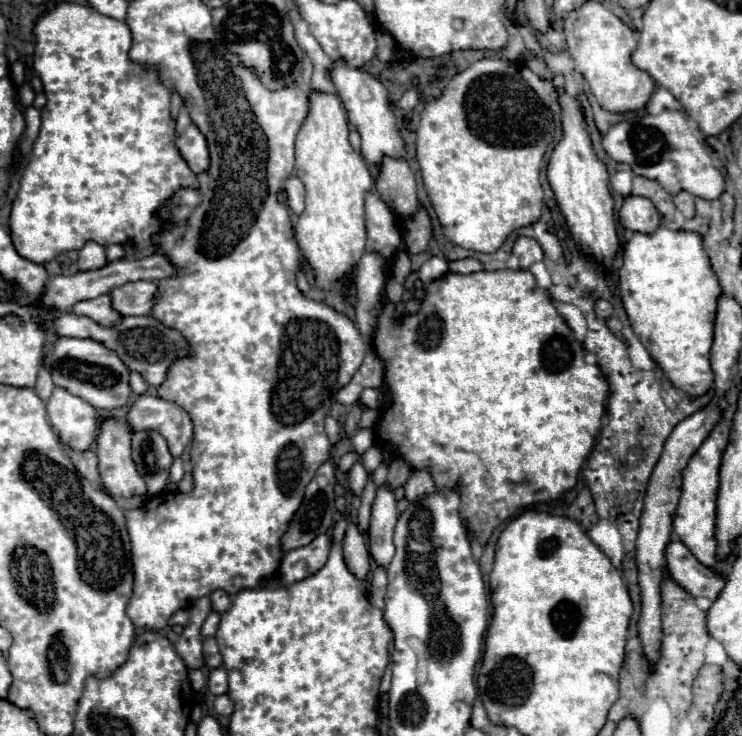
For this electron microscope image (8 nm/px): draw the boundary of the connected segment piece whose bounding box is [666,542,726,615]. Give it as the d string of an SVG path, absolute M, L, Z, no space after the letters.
M670 542L666 548L668 574L688 590L700 610L706 615L716 596L724 590L726 576L712 572L712 568L700 564L682 542Z

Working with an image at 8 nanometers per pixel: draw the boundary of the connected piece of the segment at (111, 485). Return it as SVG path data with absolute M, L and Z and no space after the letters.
M106 416L102 418L100 424L100 434L96 438L98 450L98 472L100 472L100 484L102 490L110 496L122 496L122 498L132 498L132 496L142 496L146 494L146 484L142 480L142 476L136 472L136 464L132 460L132 448L130 448L130 440L132 440L132 430L128 428L126 422L114 418L114 416Z

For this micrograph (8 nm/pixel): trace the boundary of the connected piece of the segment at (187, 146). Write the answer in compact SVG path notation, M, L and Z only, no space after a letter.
M186 104L180 106L180 114L176 118L176 146L192 172L200 174L208 170L208 164L210 164L208 144L200 128L192 122Z

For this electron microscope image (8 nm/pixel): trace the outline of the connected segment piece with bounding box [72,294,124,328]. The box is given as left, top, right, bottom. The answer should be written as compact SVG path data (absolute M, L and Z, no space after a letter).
M108 294L74 304L72 312L76 312L76 316L88 316L90 320L96 320L98 324L104 324L108 328L112 328L112 324L120 324L120 320L124 320L124 316L120 316L120 312L112 312L112 296L108 296Z

